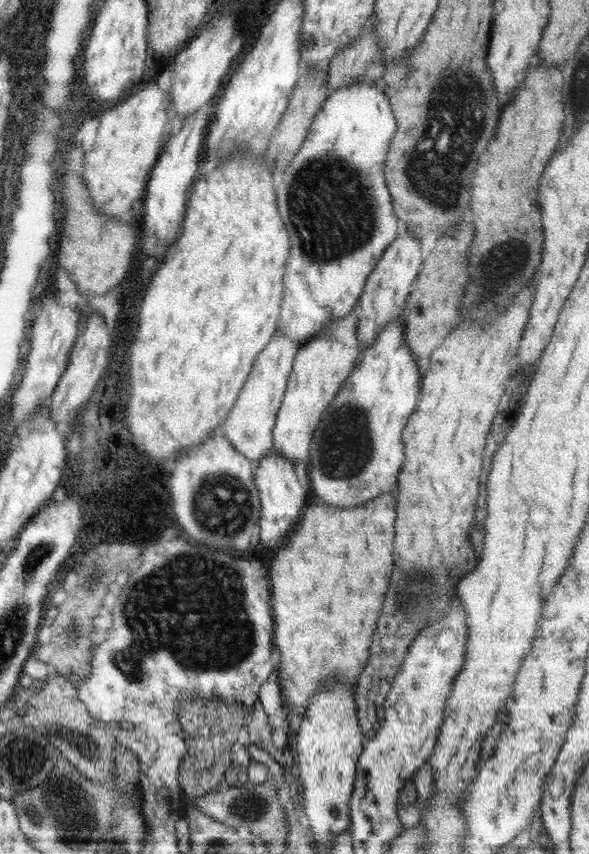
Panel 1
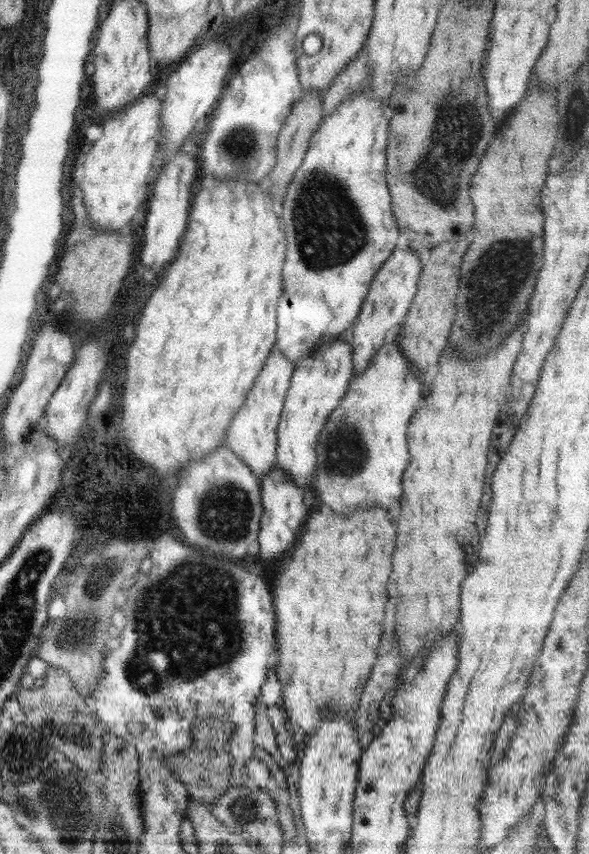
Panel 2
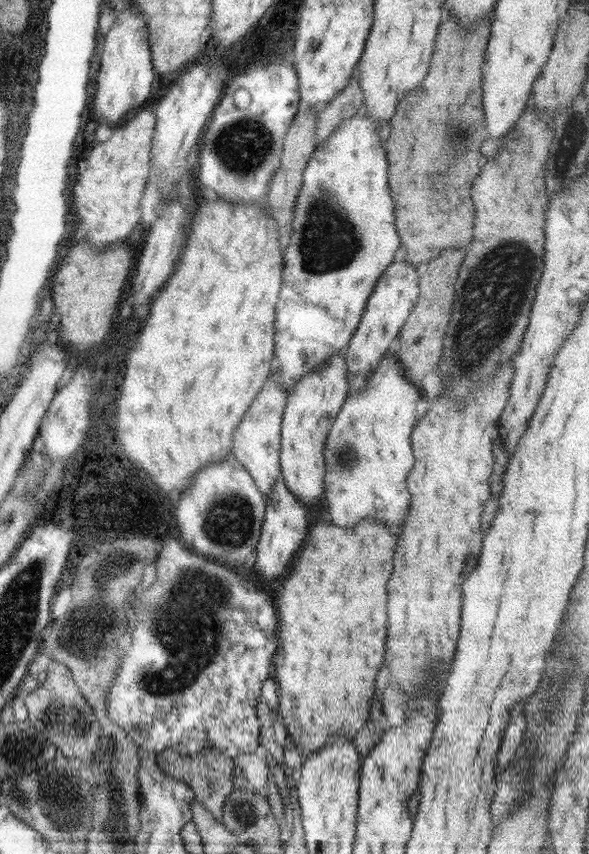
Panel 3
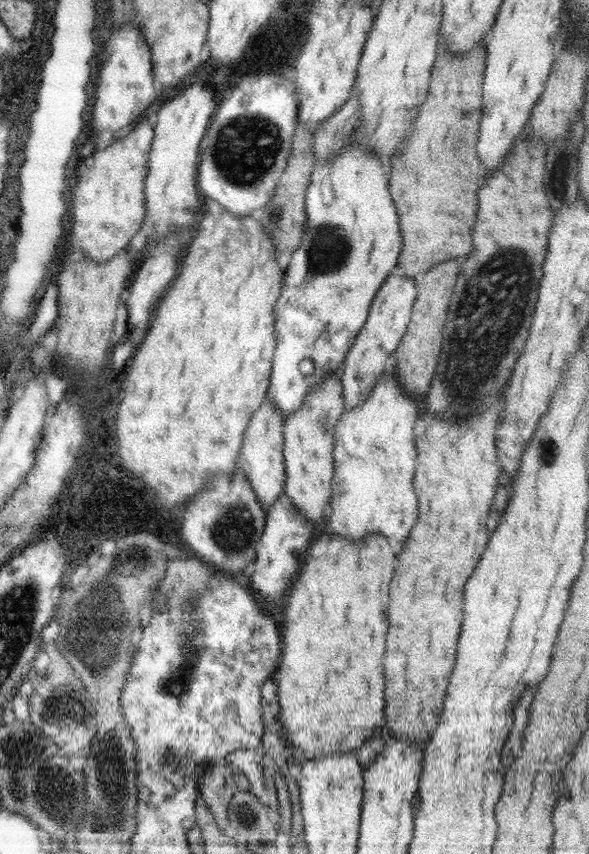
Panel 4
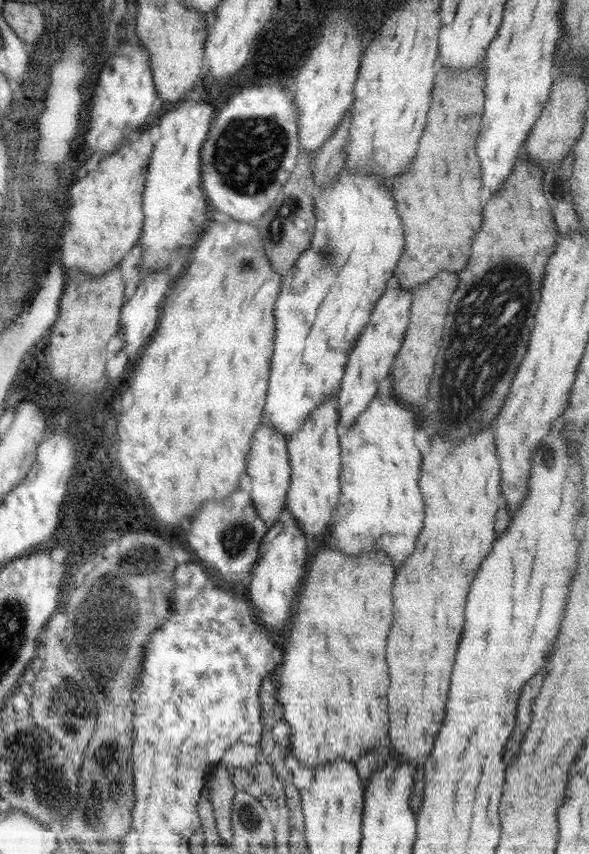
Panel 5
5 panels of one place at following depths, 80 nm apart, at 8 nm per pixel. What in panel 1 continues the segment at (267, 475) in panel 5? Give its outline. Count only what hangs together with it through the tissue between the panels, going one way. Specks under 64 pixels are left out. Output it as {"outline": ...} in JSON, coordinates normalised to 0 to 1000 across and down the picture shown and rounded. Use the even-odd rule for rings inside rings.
{"outline":[[[470,384],[458,400],[447,405],[431,420],[430,430],[404,460],[397,475],[385,485],[379,498],[374,499],[374,505],[390,516],[390,520],[431,544],[465,527],[462,505],[491,446],[492,434],[497,432],[503,411],[501,400],[472,389]]]}

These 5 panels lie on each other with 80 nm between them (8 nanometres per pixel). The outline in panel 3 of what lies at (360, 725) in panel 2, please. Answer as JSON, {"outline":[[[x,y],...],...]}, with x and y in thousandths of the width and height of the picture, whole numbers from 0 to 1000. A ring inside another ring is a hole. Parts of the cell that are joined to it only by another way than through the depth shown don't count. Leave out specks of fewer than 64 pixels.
{"outline":[[[635,820],[628,827],[628,845],[623,845],[613,856],[599,864],[599,874],[611,883],[610,891],[621,890],[628,878],[642,871],[647,862],[666,850],[652,836],[647,834],[645,822]]]}

